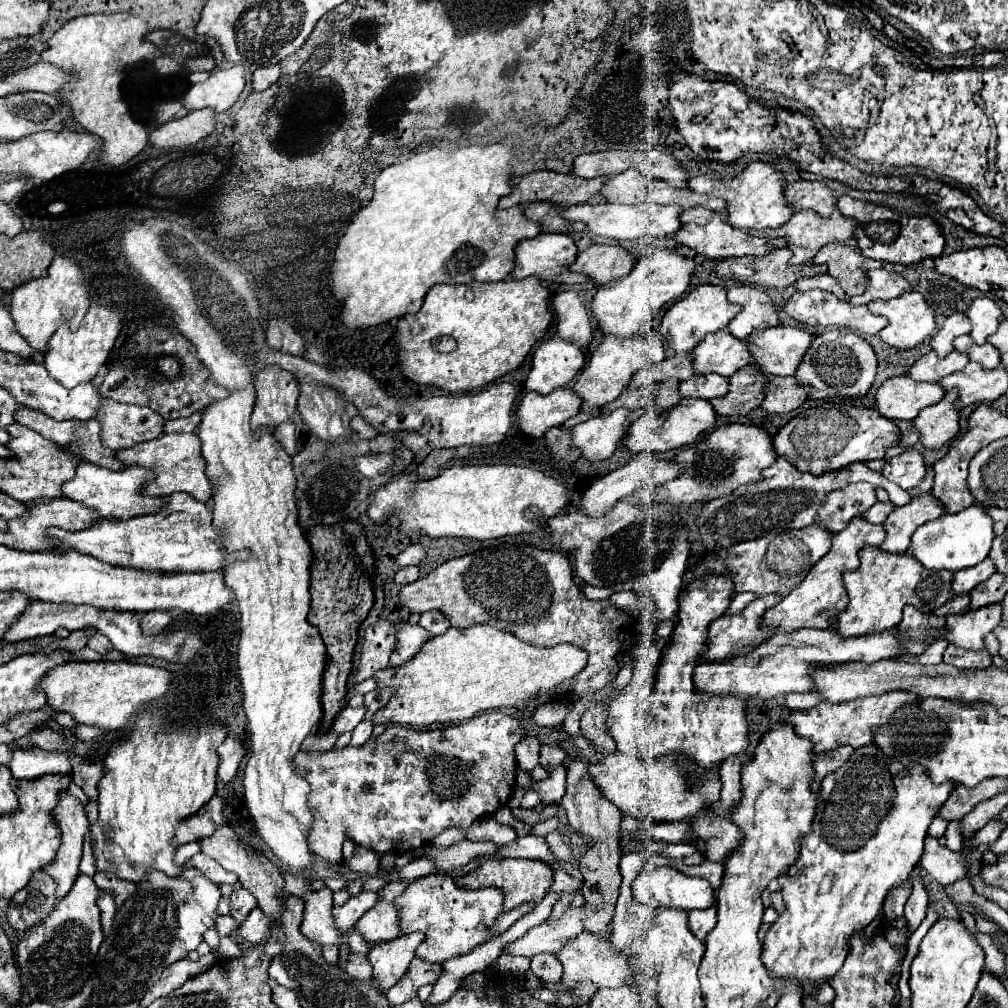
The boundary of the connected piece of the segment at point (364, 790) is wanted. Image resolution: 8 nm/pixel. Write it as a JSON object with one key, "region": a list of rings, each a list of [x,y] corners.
{"region":[[[486,711],[482,715],[476,715],[474,719],[468,719],[468,721],[462,721],[458,725],[450,725],[450,727],[444,727],[444,729],[428,729],[428,731],[418,731],[418,729],[412,729],[408,725],[398,725],[398,723],[392,723],[388,725],[388,729],[378,735],[378,737],[370,737],[362,747],[344,747],[344,749],[330,749],[330,751],[298,751],[296,757],[294,757],[294,765],[298,769],[300,775],[304,775],[312,787],[310,791],[310,807],[314,809],[314,825],[312,825],[312,831],[308,835],[308,847],[312,853],[320,855],[324,861],[328,863],[342,863],[342,843],[344,839],[354,839],[356,845],[360,847],[366,847],[366,849],[374,849],[376,853],[400,853],[400,851],[412,851],[412,849],[420,849],[420,847],[426,847],[430,845],[430,841],[442,833],[442,829],[448,829],[448,827],[470,827],[476,819],[484,817],[484,815],[492,815],[496,809],[500,809],[506,799],[510,797],[512,793],[512,787],[514,787],[514,781],[516,781],[516,757],[514,757],[514,747],[526,737],[526,731],[522,727],[522,723],[512,717],[512,715],[506,715],[502,711]]]}

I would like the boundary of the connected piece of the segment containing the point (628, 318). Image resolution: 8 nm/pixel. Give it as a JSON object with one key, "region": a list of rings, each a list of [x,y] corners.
{"region":[[[656,249],[652,255],[642,257],[626,277],[602,285],[592,299],[592,313],[606,335],[630,337],[638,333],[660,311],[660,307],[666,301],[684,297],[692,273],[694,273],[692,259],[680,255],[678,251]]]}

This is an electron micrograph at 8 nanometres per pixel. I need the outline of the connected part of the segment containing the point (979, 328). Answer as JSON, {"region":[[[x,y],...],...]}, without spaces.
{"region":[[[978,297],[974,299],[974,303],[970,305],[970,309],[966,311],[966,315],[970,317],[970,323],[972,323],[972,339],[982,345],[986,343],[986,339],[996,333],[998,329],[998,323],[1002,319],[1002,311],[1000,307],[996,305],[994,299],[990,297]]]}

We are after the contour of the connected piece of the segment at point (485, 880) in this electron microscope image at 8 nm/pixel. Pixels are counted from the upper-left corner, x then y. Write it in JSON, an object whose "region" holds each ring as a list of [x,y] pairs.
{"region":[[[492,857],[486,859],[478,869],[470,871],[464,877],[456,877],[456,885],[462,889],[480,889],[480,887],[498,887],[504,891],[504,909],[510,911],[526,901],[540,903],[550,887],[552,869],[538,859],[510,859],[510,857]]]}

